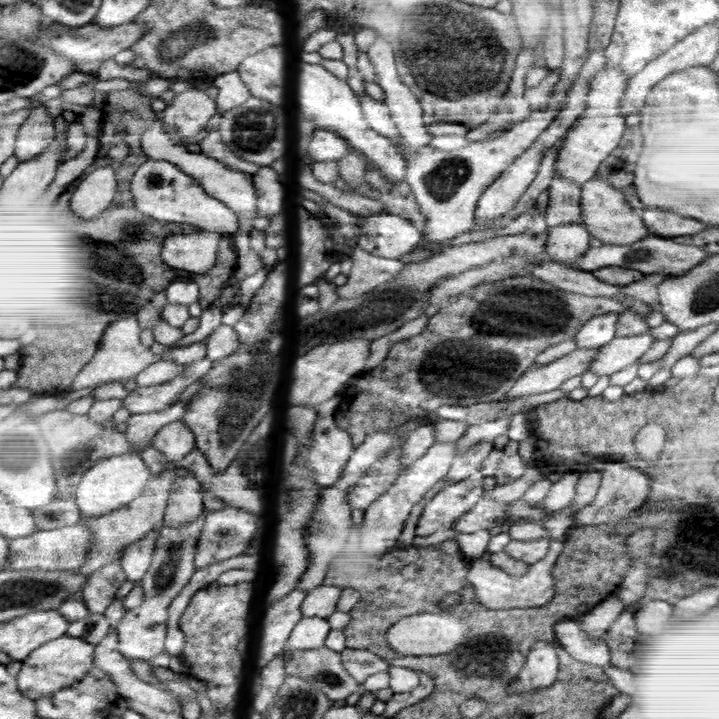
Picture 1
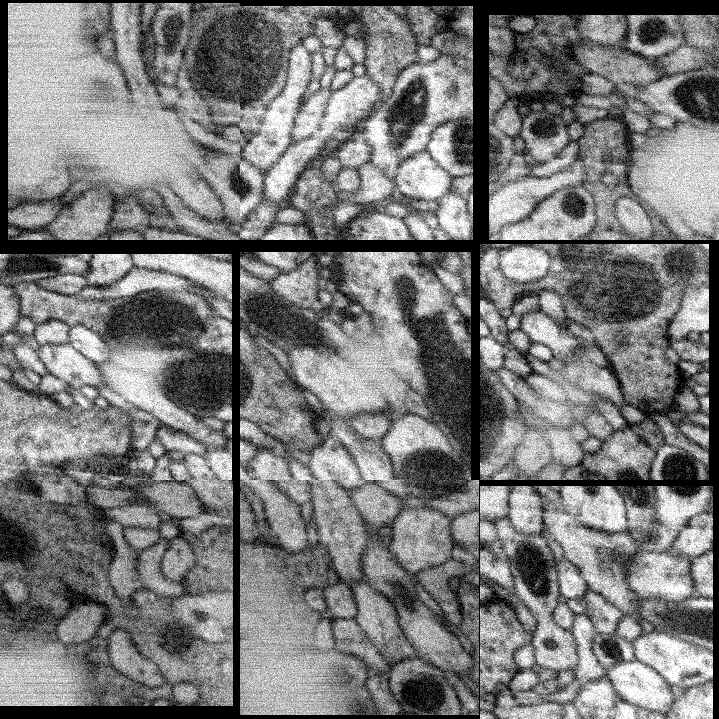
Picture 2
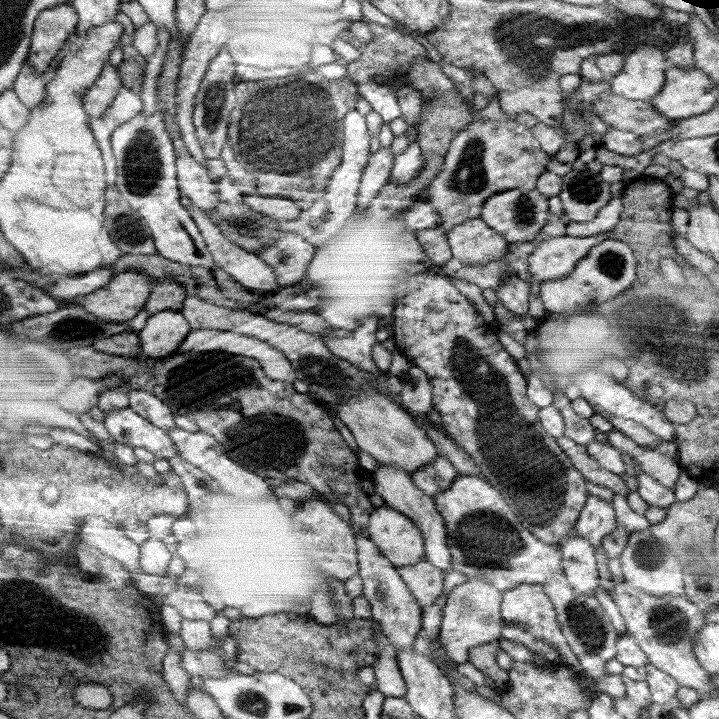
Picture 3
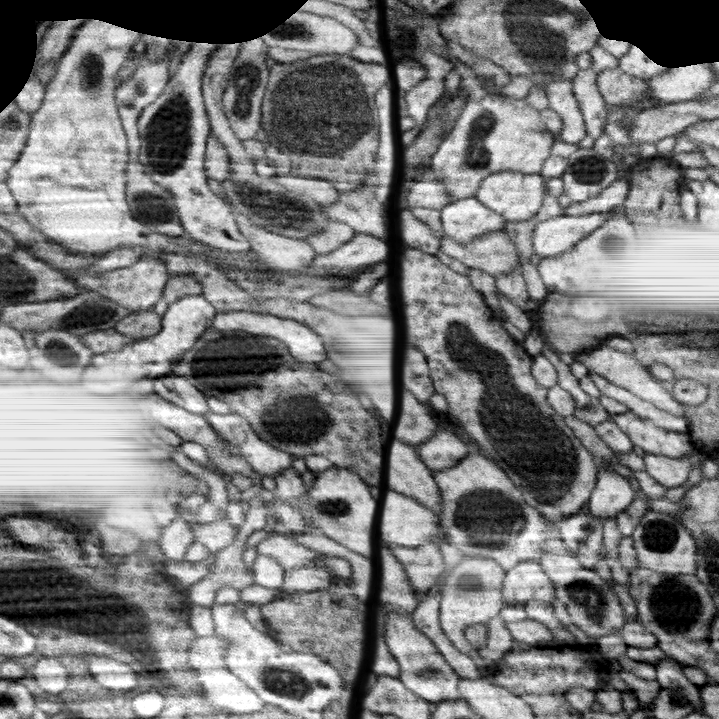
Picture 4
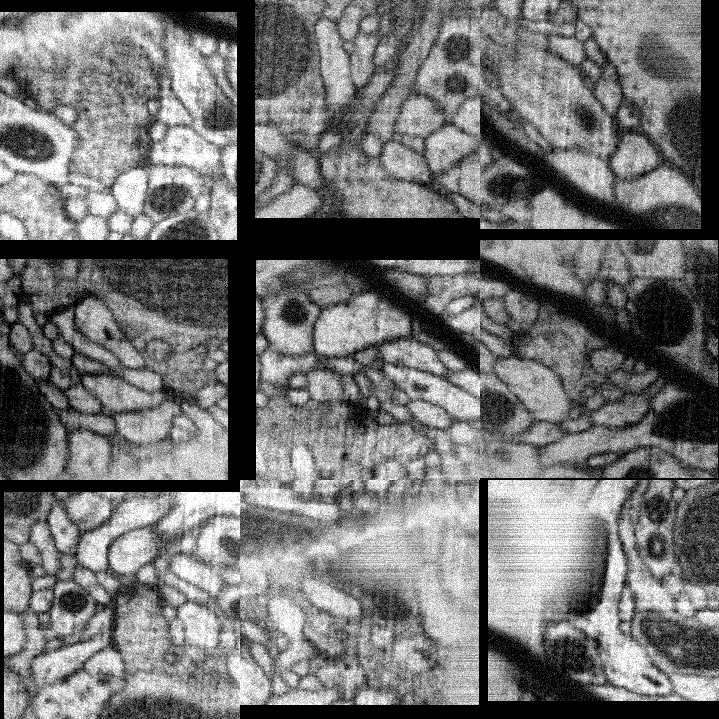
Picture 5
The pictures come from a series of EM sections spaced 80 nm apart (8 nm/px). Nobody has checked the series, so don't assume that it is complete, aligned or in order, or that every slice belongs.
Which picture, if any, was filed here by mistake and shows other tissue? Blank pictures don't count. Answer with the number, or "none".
none

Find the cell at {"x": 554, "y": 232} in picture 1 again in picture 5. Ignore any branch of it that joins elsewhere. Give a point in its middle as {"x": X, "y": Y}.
{"x": 372, "y": 318}

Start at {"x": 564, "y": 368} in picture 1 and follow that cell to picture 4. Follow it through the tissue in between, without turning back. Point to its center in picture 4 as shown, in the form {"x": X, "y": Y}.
{"x": 265, "y": 459}

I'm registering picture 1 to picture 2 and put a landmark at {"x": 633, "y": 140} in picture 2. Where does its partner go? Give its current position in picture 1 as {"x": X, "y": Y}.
{"x": 94, "y": 111}

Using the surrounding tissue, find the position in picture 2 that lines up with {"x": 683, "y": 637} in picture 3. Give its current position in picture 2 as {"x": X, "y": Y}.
{"x": 628, "y": 569}

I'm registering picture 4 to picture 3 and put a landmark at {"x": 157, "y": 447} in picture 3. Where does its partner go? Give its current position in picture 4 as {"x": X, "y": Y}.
{"x": 183, "y": 427}

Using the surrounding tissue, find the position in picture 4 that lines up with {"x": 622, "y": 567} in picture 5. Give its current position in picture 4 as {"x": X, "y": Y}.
{"x": 208, "y": 128}

